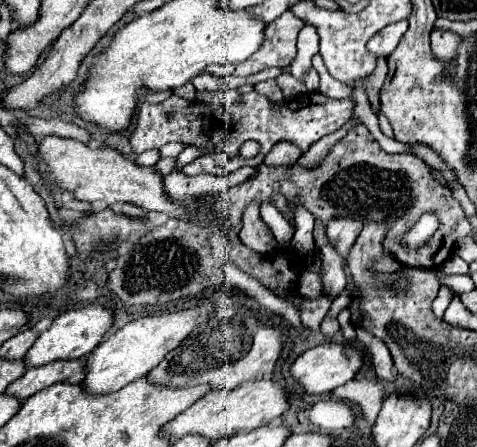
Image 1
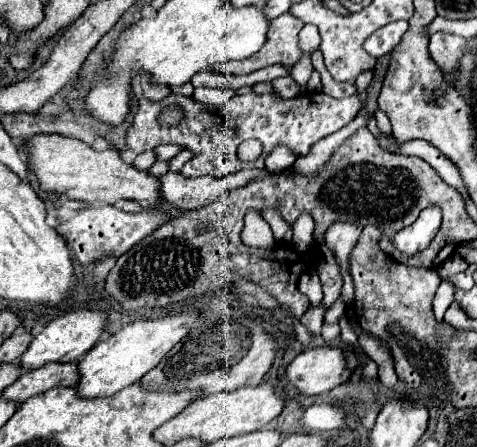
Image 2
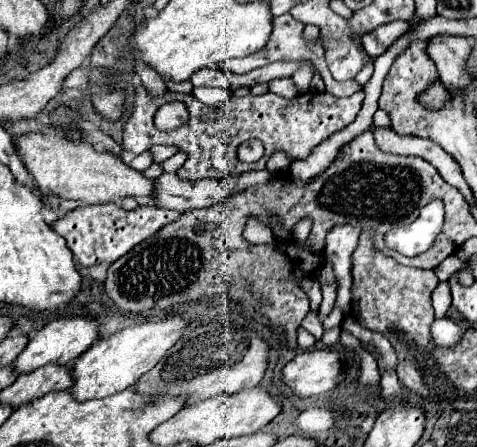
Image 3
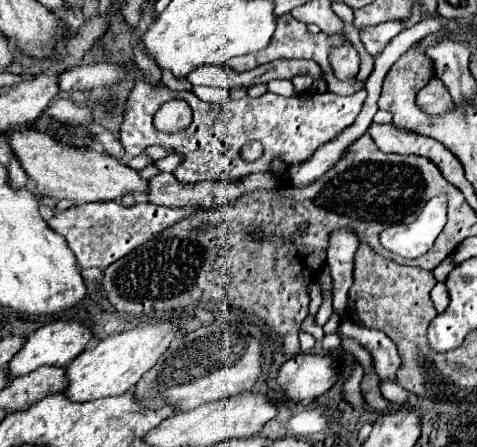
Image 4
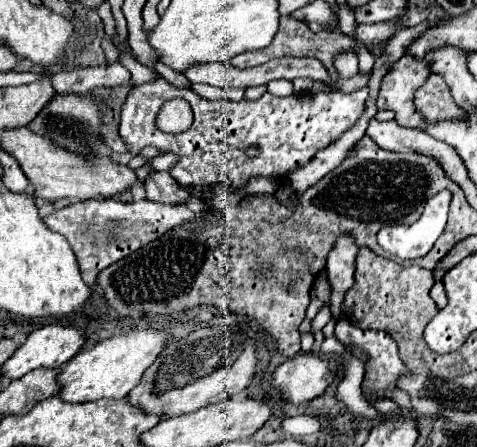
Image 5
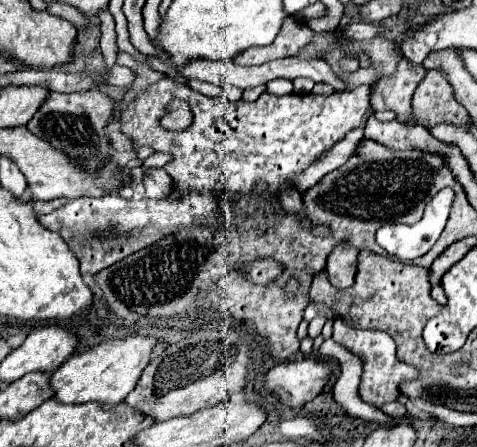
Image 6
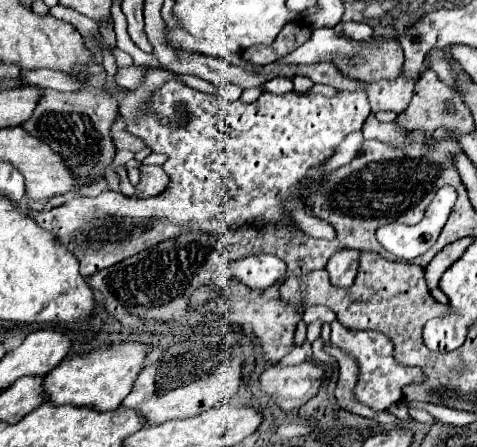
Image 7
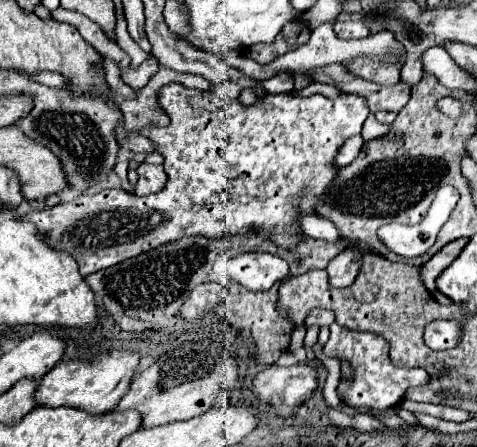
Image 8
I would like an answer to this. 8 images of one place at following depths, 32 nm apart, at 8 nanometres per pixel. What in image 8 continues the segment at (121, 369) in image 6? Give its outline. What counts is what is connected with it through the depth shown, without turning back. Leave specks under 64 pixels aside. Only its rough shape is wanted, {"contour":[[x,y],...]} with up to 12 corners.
{"contour":[[136,352],[56,364],[36,406],[102,414],[126,394]]}

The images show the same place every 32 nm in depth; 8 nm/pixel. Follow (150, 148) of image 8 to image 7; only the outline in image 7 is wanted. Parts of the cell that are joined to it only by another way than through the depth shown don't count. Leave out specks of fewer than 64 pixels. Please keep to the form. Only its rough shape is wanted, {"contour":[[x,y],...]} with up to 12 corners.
{"contour":[[116,122],[112,138],[118,150],[140,152],[148,148],[130,132],[124,132],[124,122]]}

